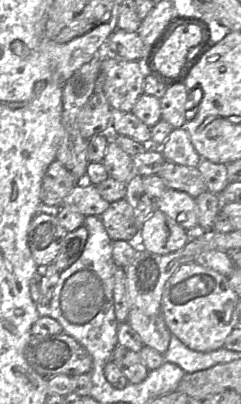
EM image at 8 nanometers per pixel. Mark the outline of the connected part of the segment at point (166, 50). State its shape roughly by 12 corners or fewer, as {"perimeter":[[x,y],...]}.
{"perimeter":[[175,27],[157,41],[149,56],[162,76],[179,75],[194,48],[200,28]]}

